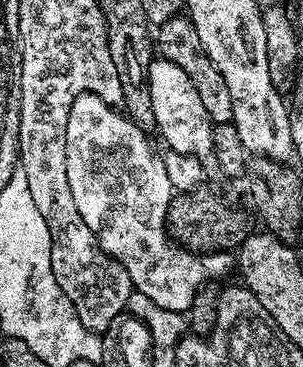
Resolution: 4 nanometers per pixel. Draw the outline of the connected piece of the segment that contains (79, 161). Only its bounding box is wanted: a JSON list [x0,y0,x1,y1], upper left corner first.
[66,92,236,313]

